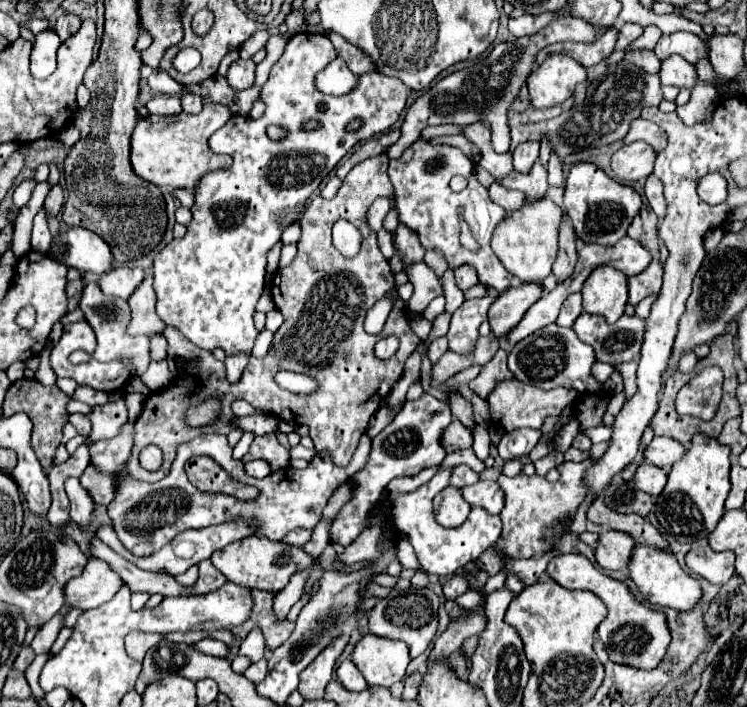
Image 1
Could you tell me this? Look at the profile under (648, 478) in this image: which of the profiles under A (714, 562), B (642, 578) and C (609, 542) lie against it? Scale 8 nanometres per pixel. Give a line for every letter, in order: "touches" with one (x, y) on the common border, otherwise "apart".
A: apart
B: apart
C: apart

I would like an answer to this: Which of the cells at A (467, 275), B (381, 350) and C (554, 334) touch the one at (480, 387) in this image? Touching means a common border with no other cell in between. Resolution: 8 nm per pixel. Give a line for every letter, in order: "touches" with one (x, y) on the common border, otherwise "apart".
A: apart
B: apart
C: touches (508, 366)

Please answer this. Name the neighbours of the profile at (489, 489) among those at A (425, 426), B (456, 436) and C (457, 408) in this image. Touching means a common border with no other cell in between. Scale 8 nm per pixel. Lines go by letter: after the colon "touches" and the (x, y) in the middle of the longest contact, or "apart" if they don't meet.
A: apart
B: apart
C: apart

